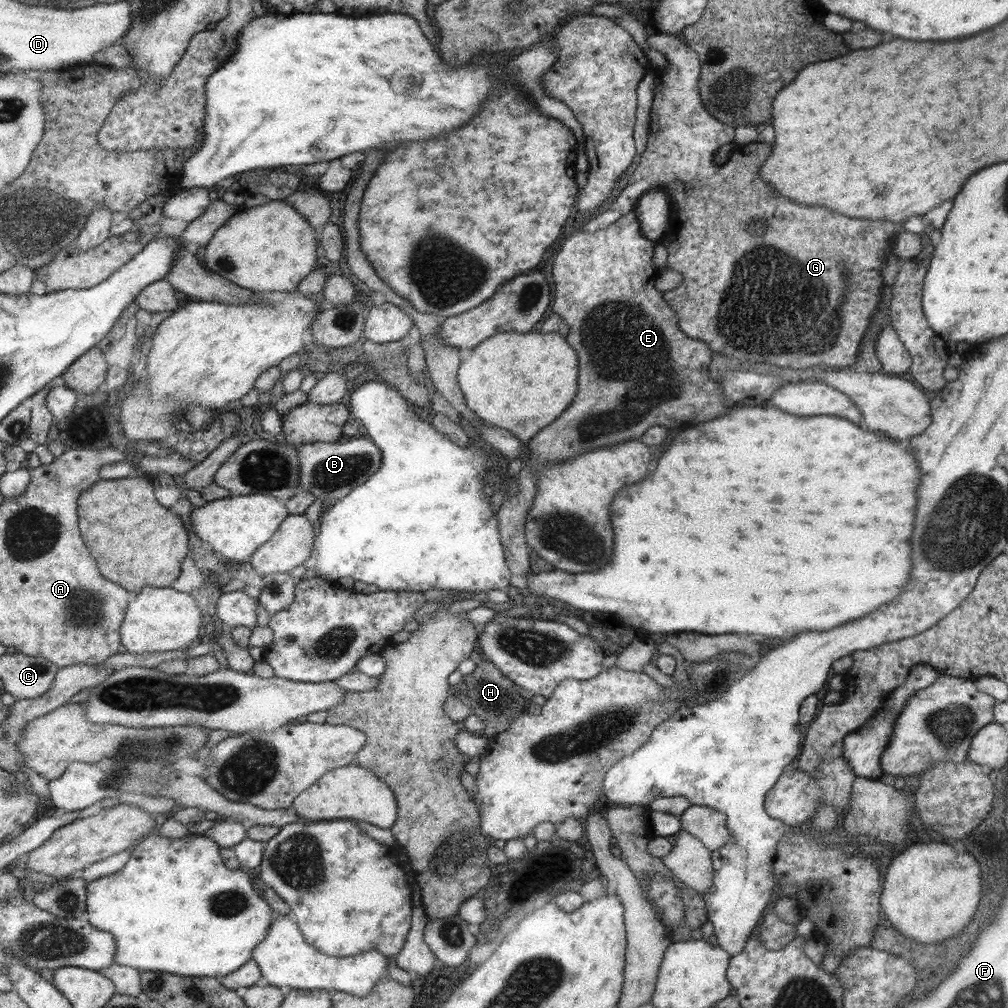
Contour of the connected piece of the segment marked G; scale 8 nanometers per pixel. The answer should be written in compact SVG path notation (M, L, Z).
M649 32L647 43L649 48L664 55L665 60L668 61L668 67L659 71L654 77L654 93L650 108L650 129L645 150L639 154L640 156L635 163L634 169L629 173L628 183L613 200L613 203L606 211L600 212L595 218L585 223L581 231L593 233L604 230L608 224L619 220L624 214L633 211L644 192L651 188L661 188L671 197L672 212L671 219L669 220L670 224L668 225L669 230L658 243L667 251L665 269L677 270L682 276L680 284L669 291L665 291L663 297L670 305L672 311L679 317L680 331L685 336L705 342L708 348L713 348L713 352L717 352L717 354L733 356L733 358L739 358L739 360L749 360L751 358L751 362L761 362L761 356L763 356L763 362L777 364L777 366L787 366L787 368L805 368L805 366L813 366L813 364L825 364L825 366L821 367L827 368L853 366L863 335L869 326L869 318L871 318L873 309L877 306L877 302L880 299L879 292L882 292L881 286L883 286L883 282L881 282L881 264L886 262L885 258L887 258L887 254L890 254L889 250L883 250L883 248L891 248L891 238L895 237L895 226L893 226L892 222L887 222L886 220L881 220L881 222L851 220L847 216L829 212L825 208L805 208L805 206L797 204L796 201L779 196L772 190L772 184L764 180L759 173L759 168L761 168L771 154L771 144L769 143L763 144L756 141L749 143L734 152L724 164L714 165L712 162L714 150L719 148L719 146L723 146L723 144L733 143L735 128L721 123L716 118L713 118L708 110L703 109L697 90L699 61L695 52L683 42L681 37L665 35L665 33Z

